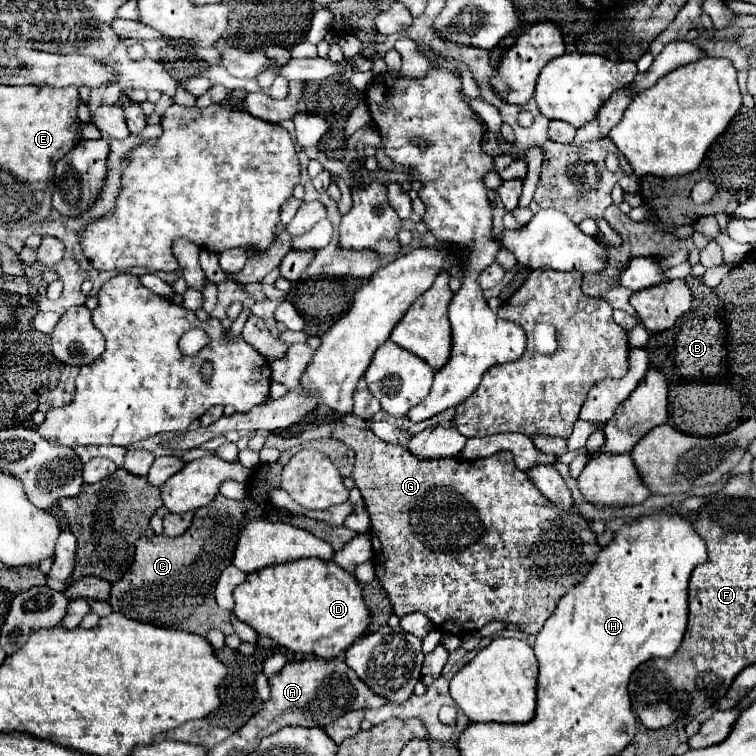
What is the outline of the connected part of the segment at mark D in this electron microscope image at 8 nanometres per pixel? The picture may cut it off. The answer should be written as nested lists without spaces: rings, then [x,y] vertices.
[[[317,558],[295,560],[287,564],[267,566],[251,572],[247,580],[235,588],[235,614],[241,622],[269,636],[277,646],[297,654],[313,654],[321,660],[333,660],[345,652],[357,638],[369,634],[371,612],[361,596],[361,586],[351,572],[341,570],[335,562],[321,562]]]

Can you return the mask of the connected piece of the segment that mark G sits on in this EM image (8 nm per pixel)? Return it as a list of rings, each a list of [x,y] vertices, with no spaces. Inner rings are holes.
[[[337,424],[337,428],[333,430],[333,438],[339,438],[341,442],[345,442],[355,452],[353,480],[355,480],[357,488],[361,490],[363,500],[365,500],[367,510],[369,510],[369,516],[371,516],[371,540],[373,540],[373,554],[375,554],[375,558],[373,558],[375,574],[377,574],[381,586],[385,588],[397,618],[403,618],[405,614],[411,614],[411,612],[423,612],[435,624],[437,630],[441,630],[443,634],[453,634],[453,636],[465,636],[473,630],[483,628],[487,622],[493,622],[493,620],[513,622],[523,632],[537,634],[543,628],[545,620],[555,610],[559,598],[585,578],[585,574],[589,572],[589,568],[595,562],[595,556],[601,550],[597,546],[595,534],[589,528],[589,522],[579,514],[571,514],[567,518],[561,512],[561,508],[551,506],[549,500],[529,480],[529,476],[525,472],[517,470],[517,466],[513,464],[511,452],[497,452],[489,458],[477,458],[477,460],[463,460],[463,458],[421,460],[421,458],[411,456],[407,452],[407,448],[403,448],[403,446],[393,446],[393,444],[381,442],[371,430],[363,430],[363,428],[347,426],[347,424],[345,426]],[[543,544],[549,544],[549,552],[539,552],[539,548]]]

